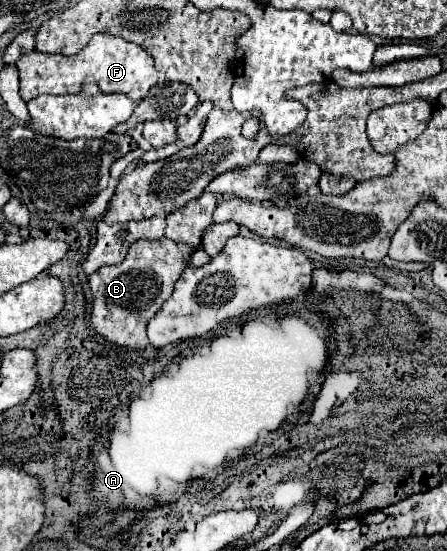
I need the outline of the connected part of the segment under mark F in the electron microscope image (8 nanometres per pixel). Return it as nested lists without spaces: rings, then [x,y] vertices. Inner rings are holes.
[[[97,33],[91,37],[89,45],[81,49],[81,53],[65,57],[65,55],[45,55],[39,51],[31,51],[17,61],[19,79],[21,79],[21,97],[25,101],[37,97],[39,93],[79,93],[87,79],[93,79],[103,93],[125,93],[133,101],[141,101],[149,89],[157,83],[155,61],[145,49],[133,45],[115,35]]]

